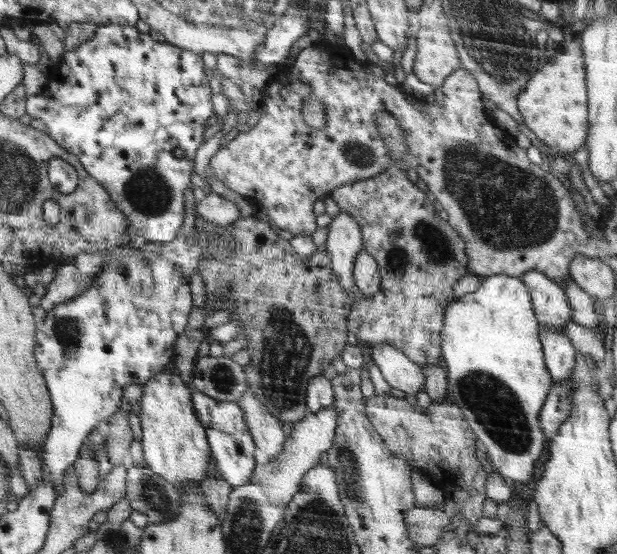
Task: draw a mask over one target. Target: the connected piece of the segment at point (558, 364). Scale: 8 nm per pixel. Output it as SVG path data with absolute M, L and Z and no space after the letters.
M541 326L540 342L543 343L544 357L547 359L553 381L562 382L569 379L575 367L577 352L569 337L560 329L545 330Z

